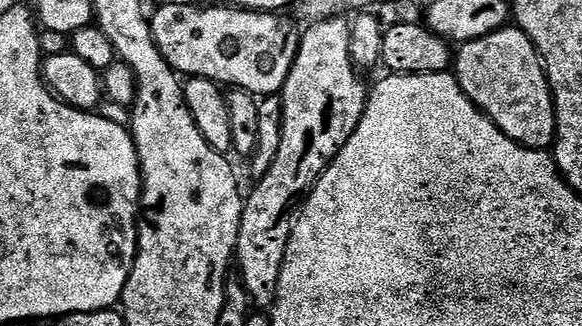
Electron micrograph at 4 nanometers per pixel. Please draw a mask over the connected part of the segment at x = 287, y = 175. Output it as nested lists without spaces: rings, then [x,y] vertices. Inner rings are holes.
[[[343,16],[332,17],[329,21],[317,21],[303,30],[298,47],[298,55],[294,59],[294,67],[286,79],[282,90],[284,103],[284,122],[282,123],[282,143],[278,143],[278,155],[274,155],[274,163],[264,177],[255,182],[252,194],[247,194],[242,223],[238,231],[238,243],[234,254],[235,264],[240,264],[238,280],[253,302],[264,307],[271,306],[276,299],[278,275],[282,271],[282,263],[286,259],[286,247],[290,243],[293,214],[288,214],[292,204],[299,202],[316,186],[317,179],[325,173],[328,165],[342,151],[342,147],[356,133],[358,123],[362,119],[364,109],[368,106],[369,86],[364,86],[361,74],[350,57],[350,25]]]

